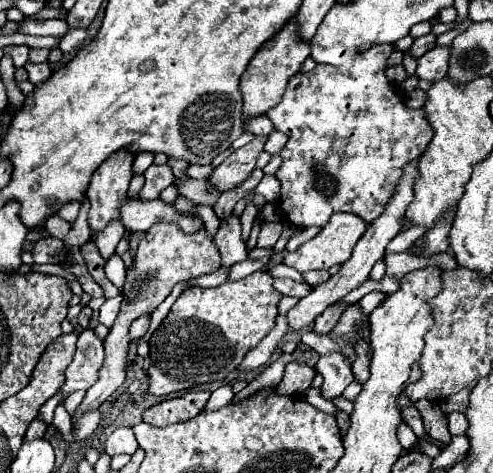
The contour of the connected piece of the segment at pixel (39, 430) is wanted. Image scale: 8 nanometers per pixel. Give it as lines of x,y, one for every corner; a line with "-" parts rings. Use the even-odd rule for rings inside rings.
35,419
35,421
29,425
29,429
27,429
25,441
35,441
35,439
41,439
41,437
45,435
45,431
47,431
47,425
45,425
45,423
41,423
39,419

